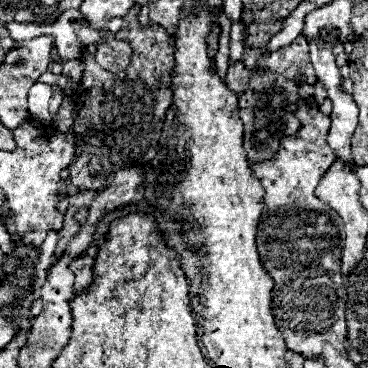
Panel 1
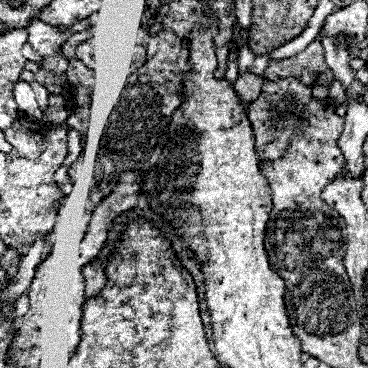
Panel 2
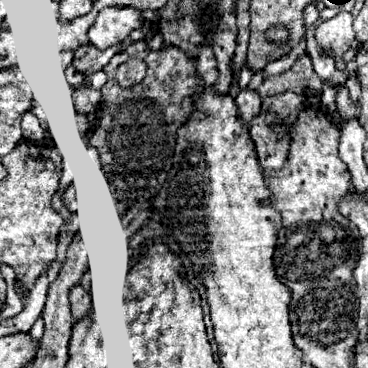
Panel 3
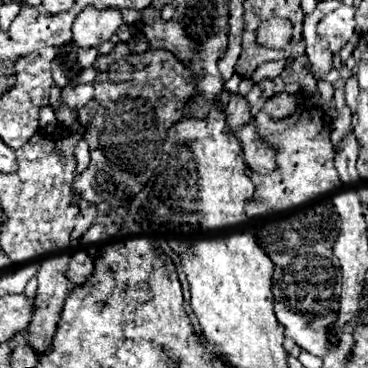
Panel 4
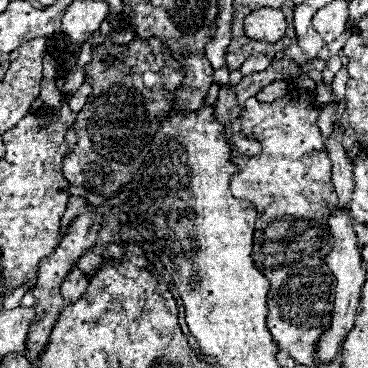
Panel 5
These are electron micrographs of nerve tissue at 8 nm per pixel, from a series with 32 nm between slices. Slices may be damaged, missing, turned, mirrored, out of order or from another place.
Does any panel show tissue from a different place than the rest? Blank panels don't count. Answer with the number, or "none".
none

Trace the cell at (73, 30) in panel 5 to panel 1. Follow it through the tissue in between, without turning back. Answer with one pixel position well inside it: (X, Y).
(110, 0)

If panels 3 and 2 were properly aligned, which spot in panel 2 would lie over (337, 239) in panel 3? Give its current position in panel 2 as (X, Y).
(322, 229)

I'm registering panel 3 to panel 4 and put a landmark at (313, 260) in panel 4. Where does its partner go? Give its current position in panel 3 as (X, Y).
(332, 284)

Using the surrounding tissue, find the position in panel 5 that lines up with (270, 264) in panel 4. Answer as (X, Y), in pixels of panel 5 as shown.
(265, 282)

